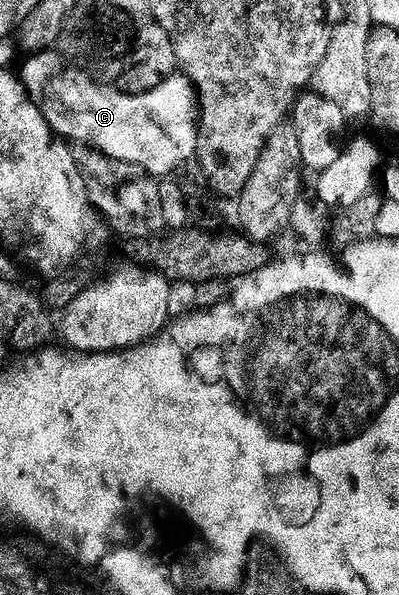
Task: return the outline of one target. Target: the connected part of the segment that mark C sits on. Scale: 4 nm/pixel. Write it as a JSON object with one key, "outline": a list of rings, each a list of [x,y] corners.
{"outline":[[[55,49],[42,50],[28,56],[24,67],[18,70],[24,89],[42,112],[49,126],[61,139],[73,138],[76,142],[89,142],[103,157],[113,158],[138,166],[153,176],[172,176],[179,166],[190,163],[196,156],[200,128],[198,125],[198,99],[191,80],[177,72],[158,84],[158,88],[144,94],[126,94],[108,84],[101,84],[86,70],[68,61]]]}

